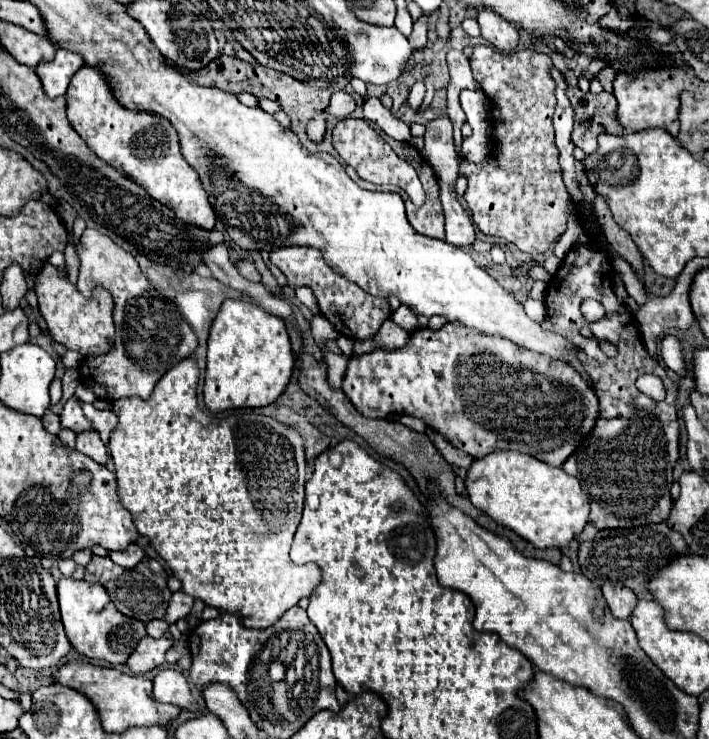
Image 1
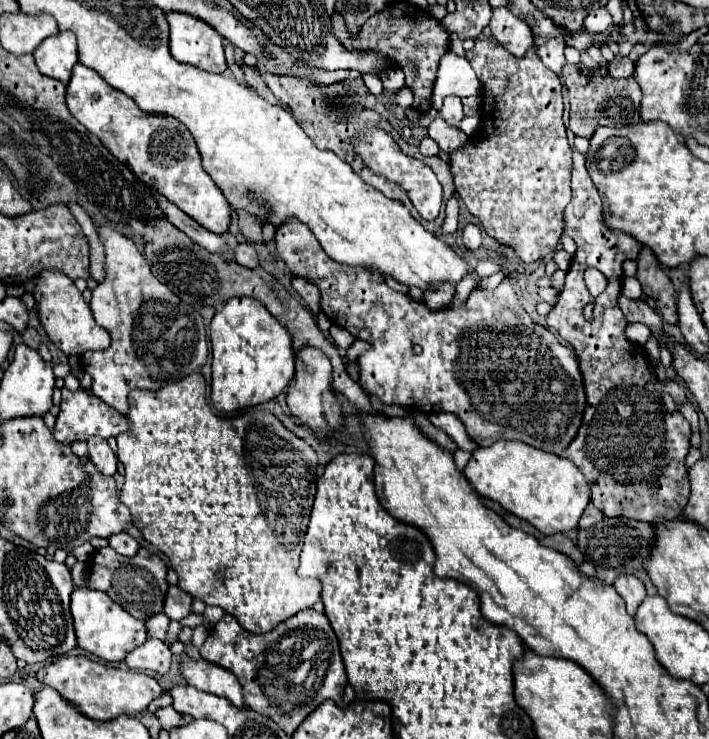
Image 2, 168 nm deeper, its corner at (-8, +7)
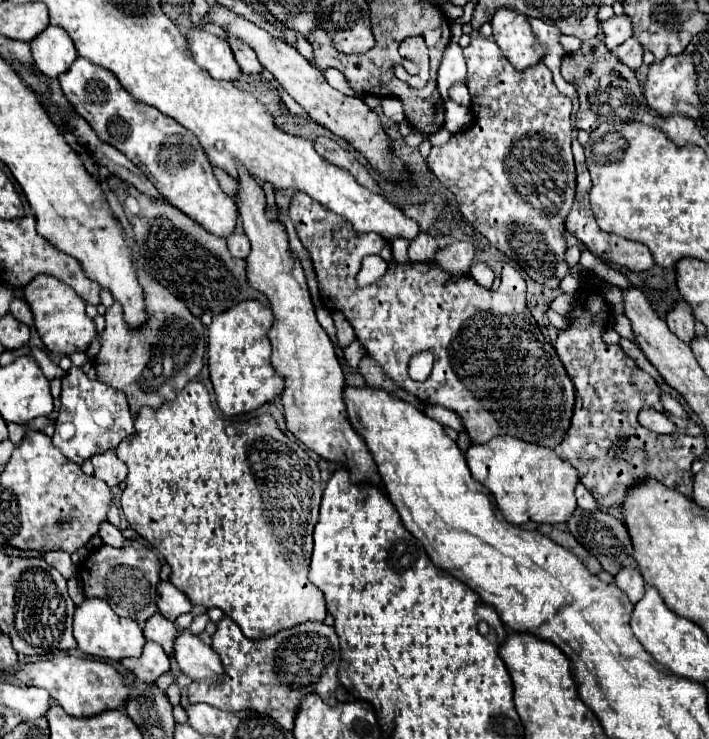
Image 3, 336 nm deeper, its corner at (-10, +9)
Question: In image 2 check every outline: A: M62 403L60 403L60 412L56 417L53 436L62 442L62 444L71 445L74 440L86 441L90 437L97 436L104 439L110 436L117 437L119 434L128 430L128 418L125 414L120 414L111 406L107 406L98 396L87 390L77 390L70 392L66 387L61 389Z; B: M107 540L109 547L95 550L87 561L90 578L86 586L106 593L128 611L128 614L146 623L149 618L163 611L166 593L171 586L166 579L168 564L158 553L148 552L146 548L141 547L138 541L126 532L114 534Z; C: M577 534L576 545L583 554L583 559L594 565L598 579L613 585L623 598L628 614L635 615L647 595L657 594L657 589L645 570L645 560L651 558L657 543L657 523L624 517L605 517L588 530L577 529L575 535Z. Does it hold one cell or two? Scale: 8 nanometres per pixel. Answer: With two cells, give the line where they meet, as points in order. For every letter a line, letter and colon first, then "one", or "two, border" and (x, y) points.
A: one
B: two, border (140, 546), (129, 558), (108, 547)
C: two, border (613, 584), (614, 580), (622, 573), (631, 573), (640, 580), (647, 594)

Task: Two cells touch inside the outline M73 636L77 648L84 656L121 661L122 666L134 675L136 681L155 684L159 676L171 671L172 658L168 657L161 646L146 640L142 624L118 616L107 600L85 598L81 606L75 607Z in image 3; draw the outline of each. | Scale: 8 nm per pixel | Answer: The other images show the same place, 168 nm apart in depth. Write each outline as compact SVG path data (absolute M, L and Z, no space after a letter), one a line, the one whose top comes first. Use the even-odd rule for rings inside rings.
M85 598L81 606L75 607L73 616L73 636L77 648L84 656L121 661L123 658L138 658L143 653L146 638L142 624L118 616L108 605L107 600Z
M147 641L138 658L123 658L122 666L134 675L135 680L155 684L159 676L171 671L172 658L158 644Z

